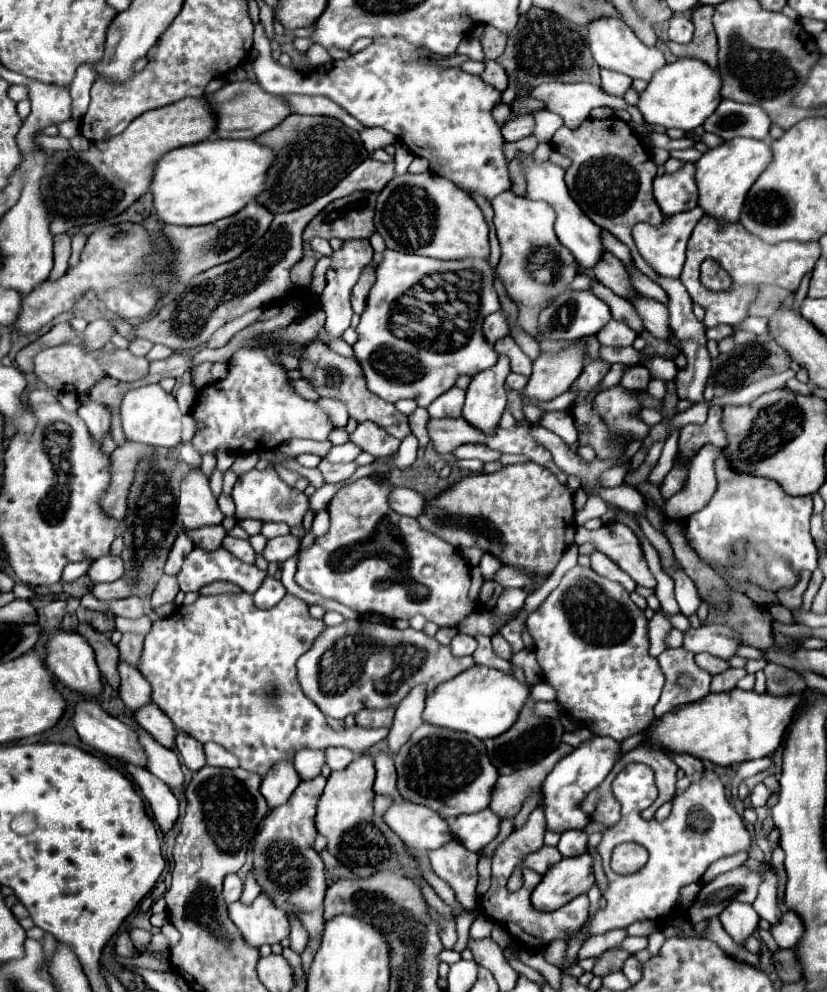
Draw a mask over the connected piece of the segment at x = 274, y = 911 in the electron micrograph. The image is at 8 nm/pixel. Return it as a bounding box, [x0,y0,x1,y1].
[228,893,290,947]

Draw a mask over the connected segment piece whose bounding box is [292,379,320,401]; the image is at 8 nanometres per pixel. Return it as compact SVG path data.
M296 379L296 381L292 381L292 389L300 395L300 397L304 397L304 399L312 399L312 401L316 401L320 395L304 381L304 379Z

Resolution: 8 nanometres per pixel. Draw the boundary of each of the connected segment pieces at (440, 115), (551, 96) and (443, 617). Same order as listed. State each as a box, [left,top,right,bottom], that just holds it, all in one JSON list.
[[252,21,512,201],[526,83,644,129],[296,477,478,627]]

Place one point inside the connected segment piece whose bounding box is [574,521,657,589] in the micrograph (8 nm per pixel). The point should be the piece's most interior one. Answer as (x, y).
(617, 541)

